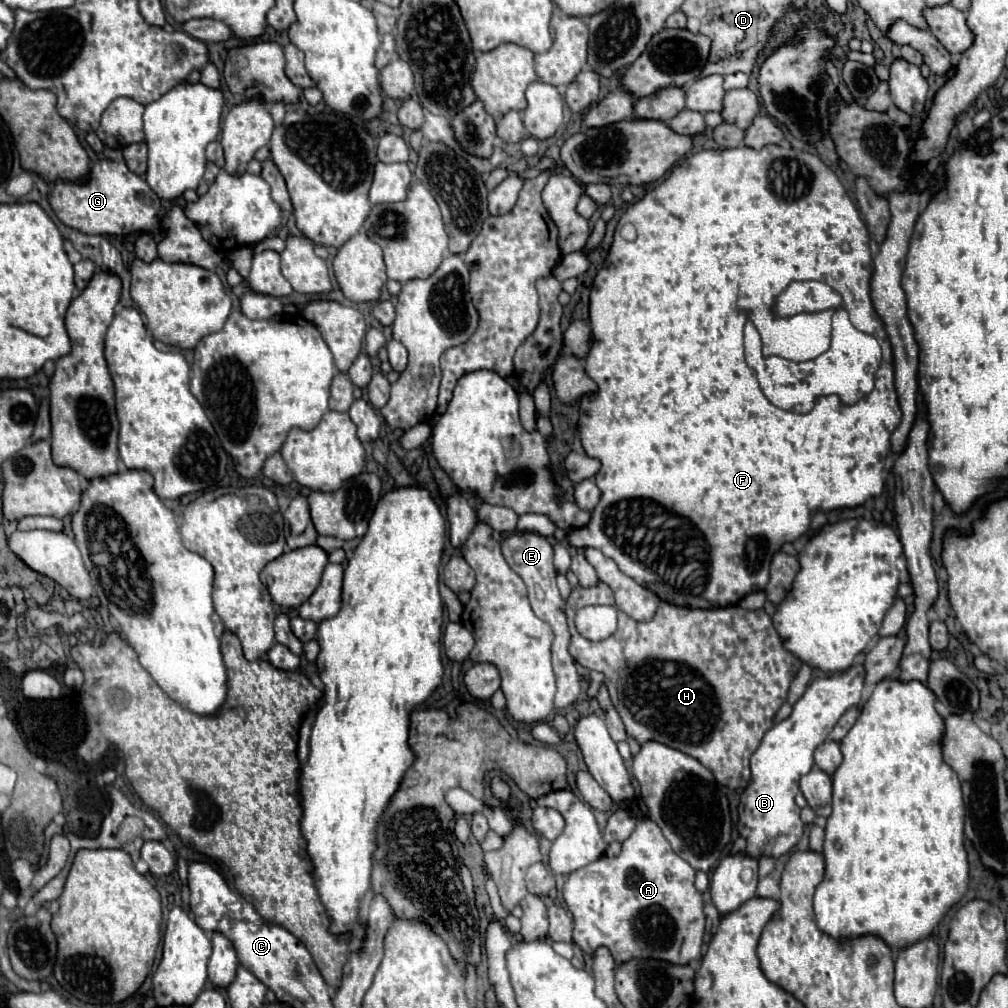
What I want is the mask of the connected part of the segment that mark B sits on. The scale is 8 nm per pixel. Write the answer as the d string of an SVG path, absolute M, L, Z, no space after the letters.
M856 661L848 671L840 675L814 679L802 699L794 705L792 715L784 721L774 723L772 729L764 735L760 747L750 759L752 783L742 793L738 805L738 831L748 841L746 853L750 857L770 855L772 859L778 859L780 855L788 853L802 837L804 823L800 821L800 807L794 803L798 781L812 769L814 749L826 741L838 719L850 707L858 707L862 703L864 675L866 671L862 661Z

